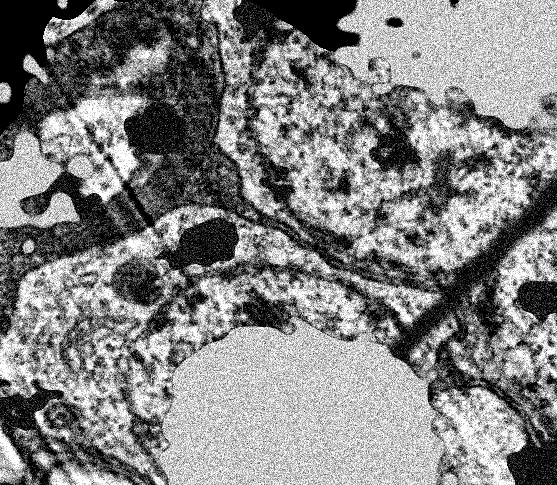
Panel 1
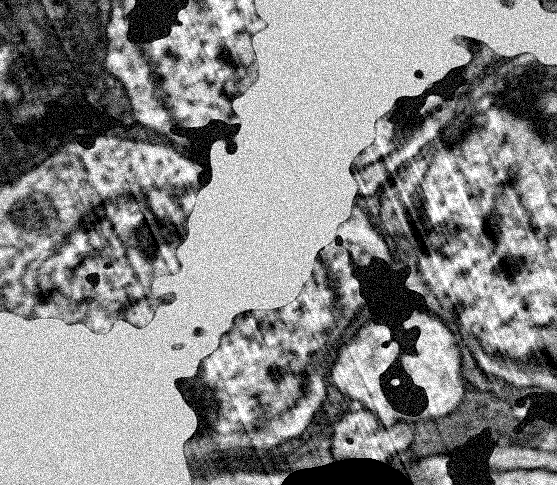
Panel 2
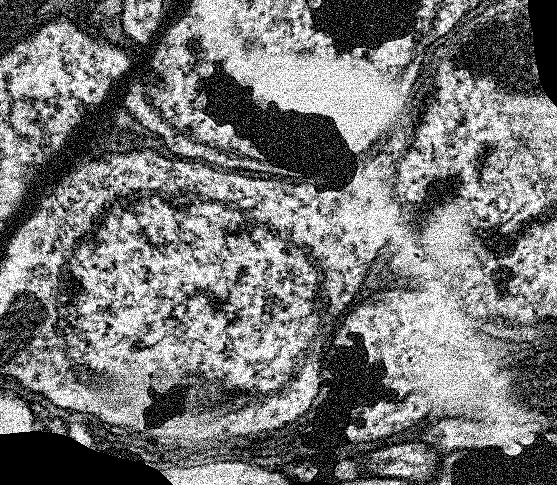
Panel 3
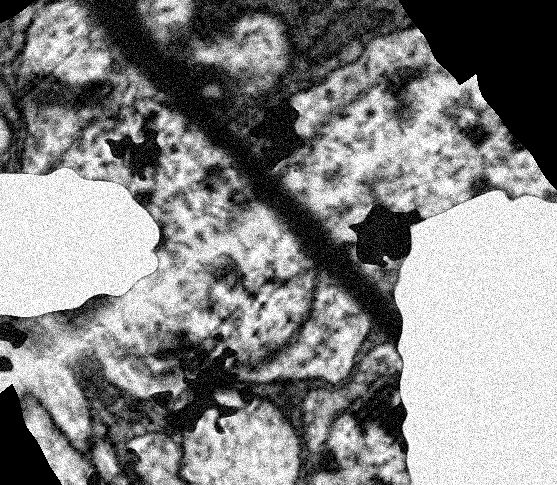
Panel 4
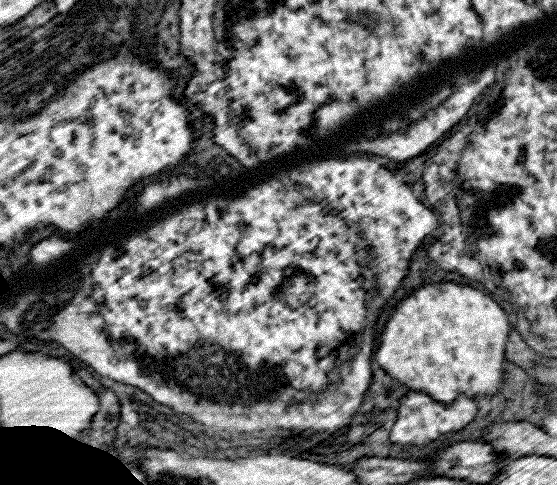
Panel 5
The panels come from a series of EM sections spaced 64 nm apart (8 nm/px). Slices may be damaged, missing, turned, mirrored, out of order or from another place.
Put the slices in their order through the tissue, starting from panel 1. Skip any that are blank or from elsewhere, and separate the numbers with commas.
1, 2, 4, 5, 3

